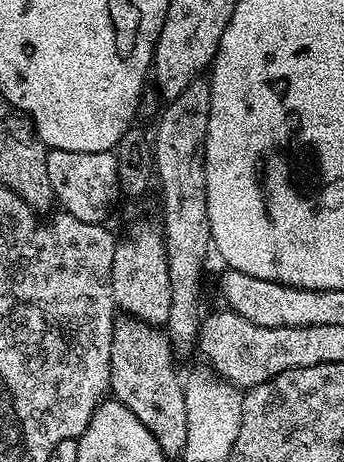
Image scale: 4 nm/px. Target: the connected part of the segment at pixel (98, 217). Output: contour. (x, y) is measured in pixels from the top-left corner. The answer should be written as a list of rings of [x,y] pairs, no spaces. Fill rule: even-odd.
[[[53,149],[49,152],[50,180],[57,206],[65,214],[80,221],[102,223],[105,215],[114,207],[114,198],[119,198],[118,174],[113,154],[76,153],[68,149]]]

